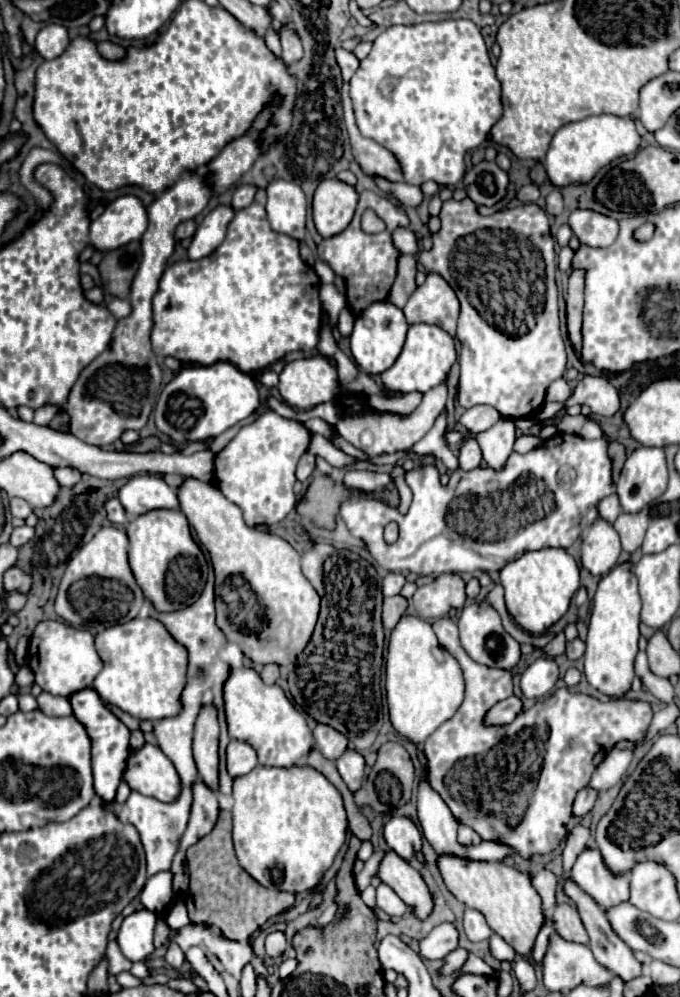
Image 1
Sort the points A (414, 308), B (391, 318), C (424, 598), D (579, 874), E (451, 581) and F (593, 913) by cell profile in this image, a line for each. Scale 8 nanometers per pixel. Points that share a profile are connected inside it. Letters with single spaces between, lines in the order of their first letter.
A
B
C E
D
F

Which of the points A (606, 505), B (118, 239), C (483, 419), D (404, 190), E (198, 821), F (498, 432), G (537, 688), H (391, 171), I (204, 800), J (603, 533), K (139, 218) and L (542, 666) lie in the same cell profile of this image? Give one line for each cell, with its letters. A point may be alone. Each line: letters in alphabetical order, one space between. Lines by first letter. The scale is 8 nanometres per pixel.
A
B K
C
D
E I
F
G L
H
J

